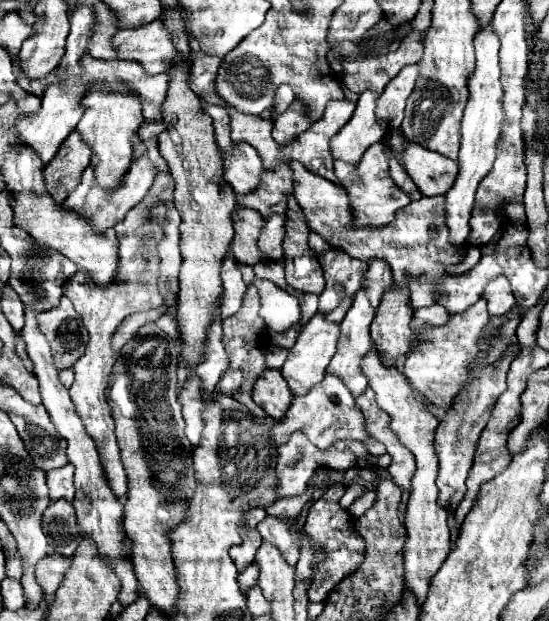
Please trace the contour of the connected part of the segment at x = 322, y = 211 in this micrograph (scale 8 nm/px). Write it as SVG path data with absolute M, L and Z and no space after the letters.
M290 162L290 168L294 170L294 198L302 206L306 220L314 232L324 236L332 248L338 248L358 260L386 260L392 268L394 284L410 290L408 304L412 310L436 304L434 284L448 276L446 266L460 264L466 256L466 248L458 248L450 242L444 196L422 196L420 200L412 200L406 208L402 208L402 212L398 212L392 224L386 224L382 228L356 226L348 192L342 186L336 186L322 176L314 176L302 164Z

